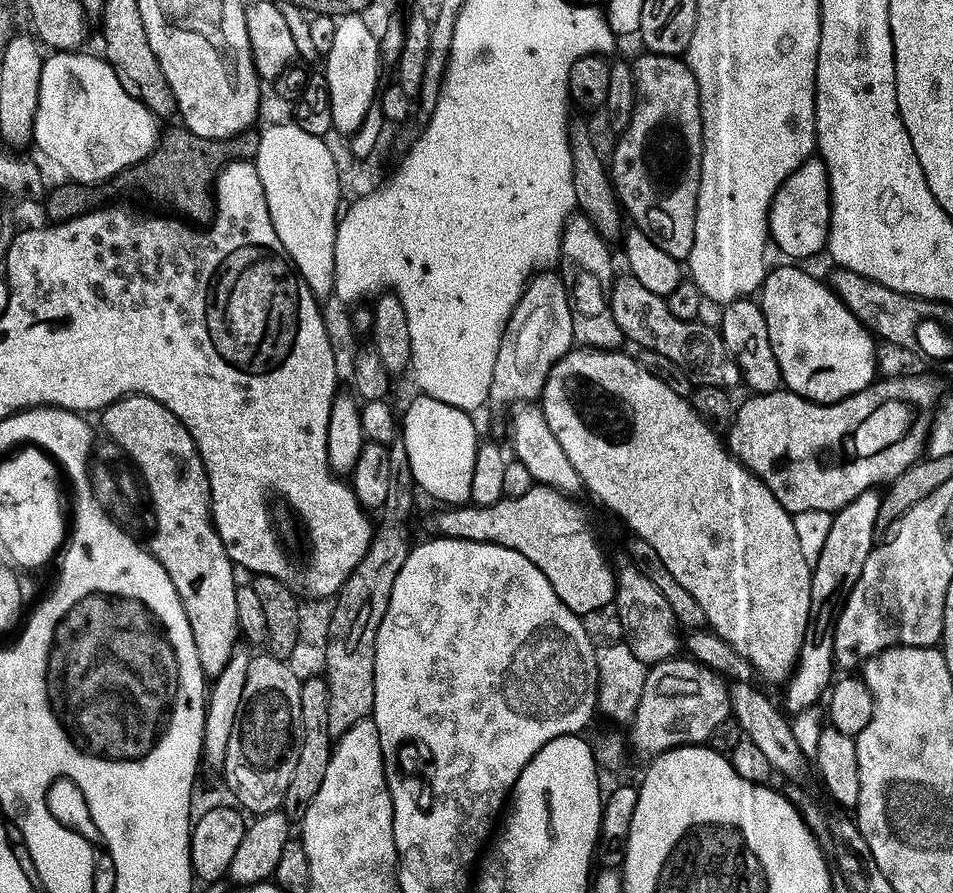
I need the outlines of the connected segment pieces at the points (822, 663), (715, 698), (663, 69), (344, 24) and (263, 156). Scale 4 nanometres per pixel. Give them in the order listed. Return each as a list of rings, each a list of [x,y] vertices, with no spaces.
[[[879,491],[863,492],[858,494],[858,498],[854,498],[854,502],[850,502],[832,517],[830,534],[826,536],[822,554],[818,556],[818,562],[812,569],[808,629],[804,635],[796,669],[788,677],[783,689],[785,692],[782,708],[785,713],[795,714],[814,704],[820,704],[833,686],[832,671],[837,671],[838,668],[834,654],[836,622],[840,619],[840,609],[854,590],[862,574],[862,566],[866,566],[866,558],[872,553],[874,541],[877,539],[874,522],[878,522],[880,498]]]
[[[691,658],[680,659],[663,660],[647,669],[645,690],[642,691],[640,705],[630,721],[632,744],[640,752],[652,751],[652,754],[659,754],[672,748],[680,748],[683,744],[704,744],[711,741],[708,739],[715,734],[716,728],[723,726],[724,719],[732,716],[729,685],[725,677]]]
[[[645,51],[636,61],[631,61],[636,101],[633,117],[624,132],[619,133],[616,149],[610,156],[610,179],[623,211],[642,234],[678,260],[687,261],[694,246],[694,218],[698,206],[698,186],[702,170],[704,131],[700,113],[700,91],[694,74],[680,56],[663,56]]]
[[[353,14],[337,19],[334,46],[330,46],[325,59],[328,61],[325,62],[324,69],[322,69],[324,81],[330,90],[332,127],[337,133],[340,131],[353,134],[358,130],[370,104],[378,98],[378,89],[381,87],[380,42],[377,33],[372,33],[368,29],[364,18],[363,15]]]
[[[294,122],[272,124],[265,132],[261,131],[259,137],[260,145],[254,163],[258,178],[262,178],[262,190],[266,194],[266,206],[270,210],[274,230],[293,266],[299,272],[301,281],[312,291],[312,295],[317,298],[331,297],[334,286],[334,238],[338,209],[342,204],[342,172],[336,169],[336,160],[328,149],[329,141],[314,134],[306,134],[306,130],[302,130]]]

